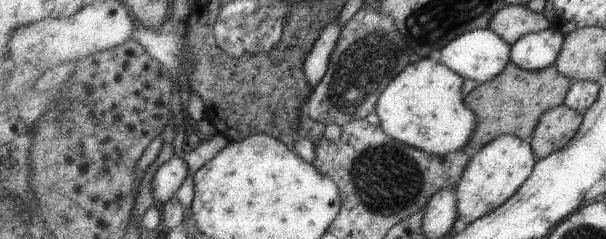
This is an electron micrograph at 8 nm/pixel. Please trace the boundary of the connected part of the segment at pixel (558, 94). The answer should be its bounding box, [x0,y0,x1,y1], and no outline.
[466,62,575,153]

